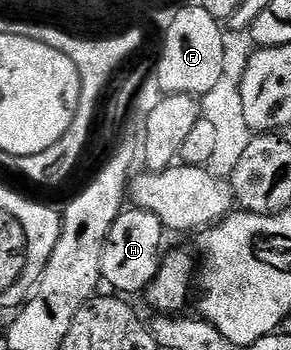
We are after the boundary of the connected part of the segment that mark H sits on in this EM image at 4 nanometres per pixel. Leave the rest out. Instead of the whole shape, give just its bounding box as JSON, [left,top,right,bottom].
[99,208,165,296]

